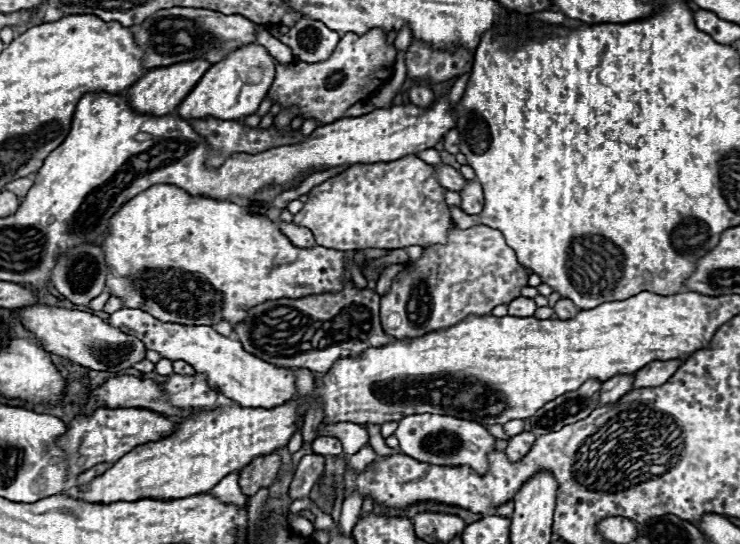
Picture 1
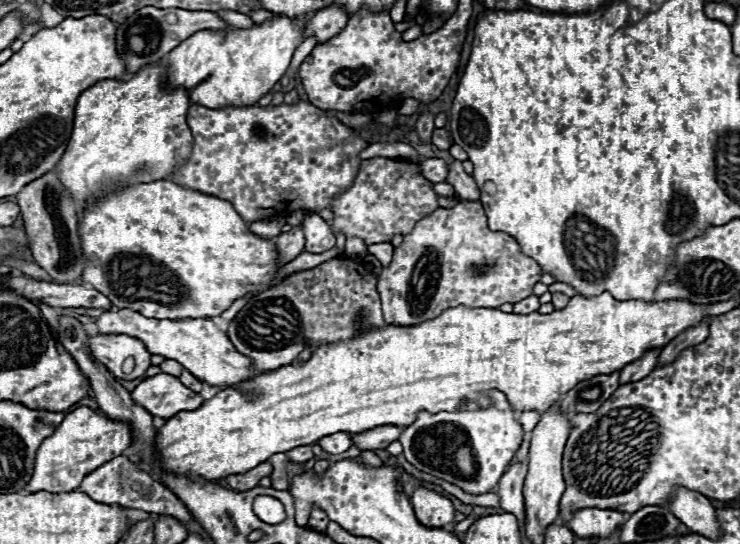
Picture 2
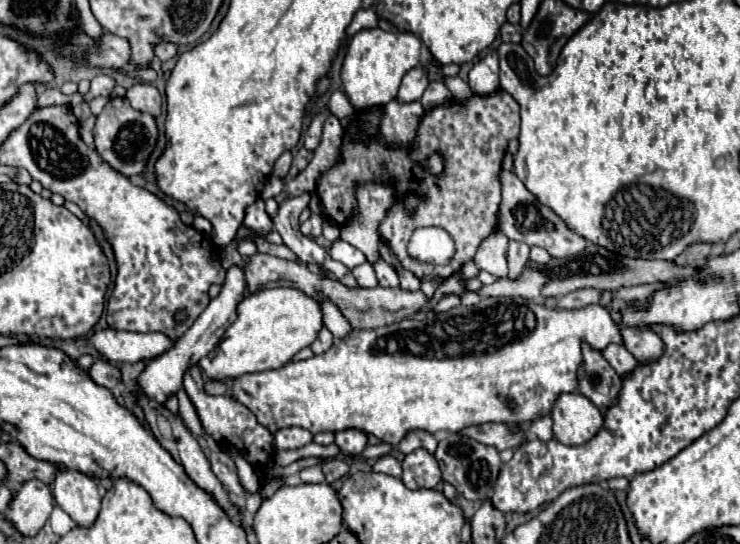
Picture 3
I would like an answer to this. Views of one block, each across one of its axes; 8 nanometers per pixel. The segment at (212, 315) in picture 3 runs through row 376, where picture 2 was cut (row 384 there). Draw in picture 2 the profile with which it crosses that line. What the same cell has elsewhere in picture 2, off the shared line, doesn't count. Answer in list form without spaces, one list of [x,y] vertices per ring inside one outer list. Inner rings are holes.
[[[156,374],[146,378],[130,392],[130,398],[148,414],[160,416],[164,420],[184,410],[196,410],[204,402],[198,392],[188,390],[178,378],[170,374]]]

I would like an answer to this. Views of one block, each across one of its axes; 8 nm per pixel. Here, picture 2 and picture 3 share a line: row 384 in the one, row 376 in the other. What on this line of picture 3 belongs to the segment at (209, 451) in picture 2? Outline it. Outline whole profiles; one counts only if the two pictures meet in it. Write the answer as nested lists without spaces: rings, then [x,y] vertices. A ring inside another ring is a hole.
[[[484,298],[474,308],[460,304],[448,312],[440,312],[432,322],[418,322],[410,318],[374,330],[352,330],[348,336],[336,340],[324,354],[300,362],[288,362],[278,370],[234,378],[232,392],[236,402],[254,412],[258,422],[270,432],[286,426],[300,426],[312,434],[358,428],[396,446],[406,432],[416,428],[430,434],[438,430],[460,432],[472,424],[524,424],[548,414],[558,394],[574,392],[578,388],[576,370],[582,362],[580,340],[586,340],[596,350],[602,350],[610,342],[622,344],[620,326],[622,324],[616,324],[610,318],[610,312],[600,304],[580,310],[562,310],[546,308],[520,298]],[[528,312],[534,316],[532,328],[528,328],[526,320]],[[506,398],[512,398],[518,408],[510,410],[506,406]]]

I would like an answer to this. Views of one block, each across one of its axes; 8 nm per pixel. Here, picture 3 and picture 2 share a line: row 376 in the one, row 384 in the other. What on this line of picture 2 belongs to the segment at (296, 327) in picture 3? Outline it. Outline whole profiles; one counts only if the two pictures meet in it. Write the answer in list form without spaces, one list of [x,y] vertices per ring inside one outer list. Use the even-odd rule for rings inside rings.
[[[122,308],[122,310],[116,310],[116,312],[104,312],[102,316],[98,316],[96,326],[98,326],[100,334],[128,334],[128,336],[140,338],[146,344],[150,354],[160,354],[160,356],[164,356],[168,360],[180,362],[188,372],[192,372],[196,378],[200,378],[202,382],[206,382],[210,386],[238,386],[240,382],[250,380],[250,378],[260,374],[260,372],[252,370],[250,368],[250,360],[244,358],[232,346],[232,342],[228,342],[228,336],[222,330],[218,330],[210,320],[204,320],[204,318],[194,318],[194,320],[192,318],[186,318],[186,320],[158,320],[158,318],[144,318],[136,310]]]

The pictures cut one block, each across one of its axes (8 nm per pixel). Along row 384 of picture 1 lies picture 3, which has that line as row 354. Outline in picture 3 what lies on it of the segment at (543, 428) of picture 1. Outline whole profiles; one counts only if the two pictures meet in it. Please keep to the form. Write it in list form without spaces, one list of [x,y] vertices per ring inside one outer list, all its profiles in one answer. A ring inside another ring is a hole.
[[[584,344],[584,364],[580,364],[580,372],[576,372],[576,376],[578,392],[590,398],[600,410],[606,410],[616,402],[620,392],[620,376],[616,376],[604,356],[594,348],[588,348],[588,344]]]

